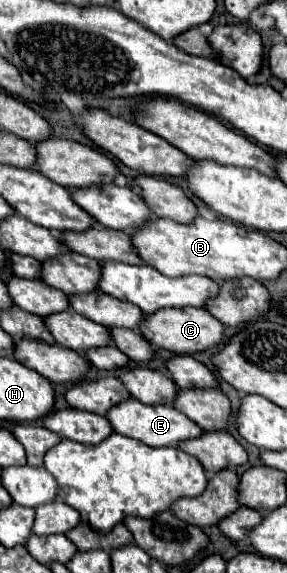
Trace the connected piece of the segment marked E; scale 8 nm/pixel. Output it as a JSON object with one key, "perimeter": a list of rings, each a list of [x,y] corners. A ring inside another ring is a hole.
{"perimeter":[[[132,397],[124,399],[118,407],[112,407],[106,413],[106,419],[116,433],[138,439],[150,447],[176,447],[178,441],[202,435],[202,429],[196,427],[188,417],[180,415],[180,411],[176,411],[172,405],[144,405]]]}

